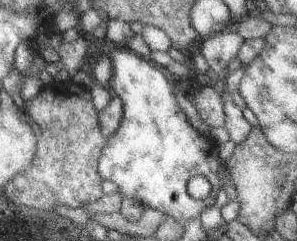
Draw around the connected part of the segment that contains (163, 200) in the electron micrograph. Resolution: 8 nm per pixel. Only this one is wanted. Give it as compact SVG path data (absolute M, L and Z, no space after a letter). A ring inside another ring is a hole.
M101 41L105 46L106 54L113 66L113 75L110 80L110 89L117 94L123 102L123 117L120 126L111 134L102 147L99 156L98 172L103 180L111 180L118 186L118 192L124 197L133 197L139 200L146 209L158 209L165 215L170 215L181 223L188 222L190 218L200 216L202 212L214 204L218 192L222 188L219 177L221 170L220 159L215 156L217 144L210 137L200 134L186 115L179 109L175 97L175 84L168 83L160 67L146 56L135 54L118 45ZM194 176L205 176L212 189L206 198L194 199L188 191L186 184Z

